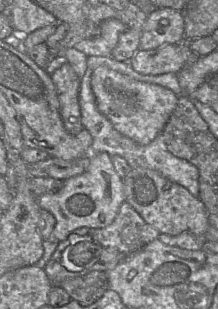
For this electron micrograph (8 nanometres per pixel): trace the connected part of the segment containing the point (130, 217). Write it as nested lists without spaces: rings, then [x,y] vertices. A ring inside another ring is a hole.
[[[124,202],[114,221],[105,228],[78,228],[69,236],[59,241],[55,252],[44,267],[44,270],[53,286],[68,278],[81,276],[91,271],[108,272],[129,255],[140,250],[150,242],[158,239],[160,232],[146,223],[139,213],[128,203]],[[67,259],[72,264],[84,266],[81,271],[69,271],[64,266]]]

